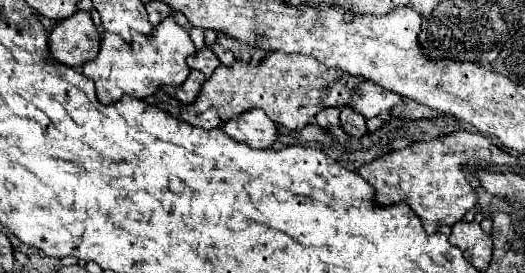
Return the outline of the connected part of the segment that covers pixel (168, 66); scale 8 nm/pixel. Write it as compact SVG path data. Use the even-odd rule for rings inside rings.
M171 16L161 20L151 34L133 32L131 42L126 42L111 32L101 38L101 50L95 60L87 62L83 74L95 82L97 98L101 104L113 104L125 96L147 98L161 86L179 86L189 76L187 56L195 54L197 48L191 42L187 30L183 30Z

